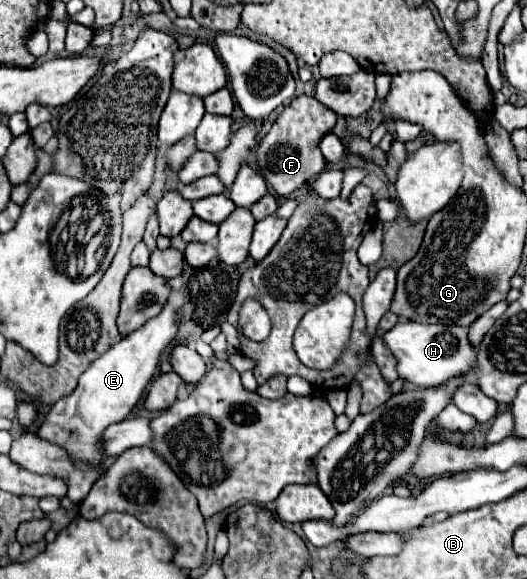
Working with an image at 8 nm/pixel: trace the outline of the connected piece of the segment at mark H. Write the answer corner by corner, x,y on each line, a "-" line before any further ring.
399,321
383,335
383,343
397,359
399,377
417,387
441,385
455,375
471,373
475,367
475,349
469,347
465,327
441,327
421,325
415,321

